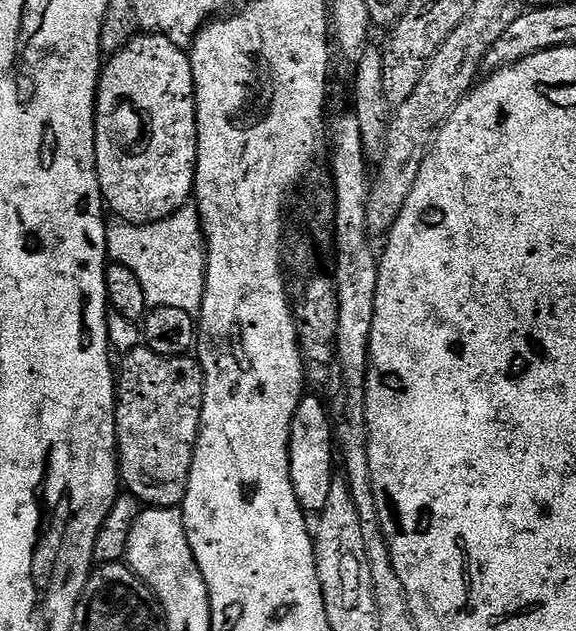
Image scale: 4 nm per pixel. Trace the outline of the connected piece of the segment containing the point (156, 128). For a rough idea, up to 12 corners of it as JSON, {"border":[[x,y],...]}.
{"border":[[139,34],[106,61],[95,169],[118,219],[197,187],[191,58]]}

